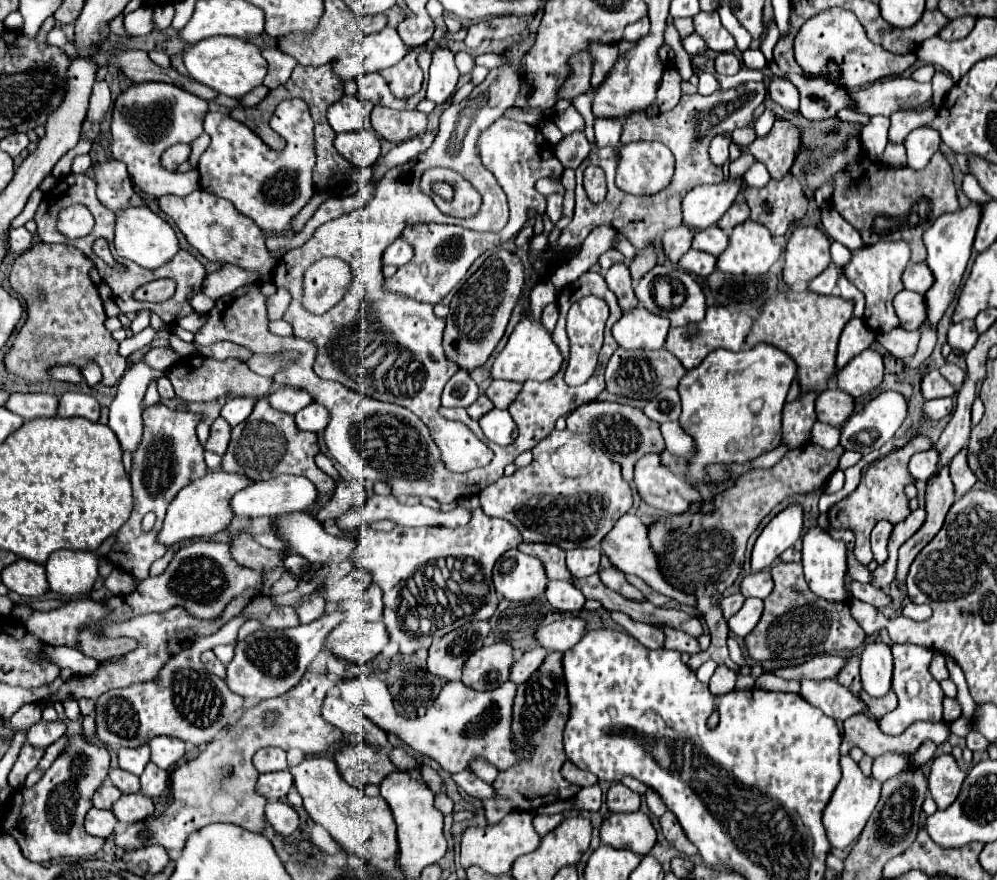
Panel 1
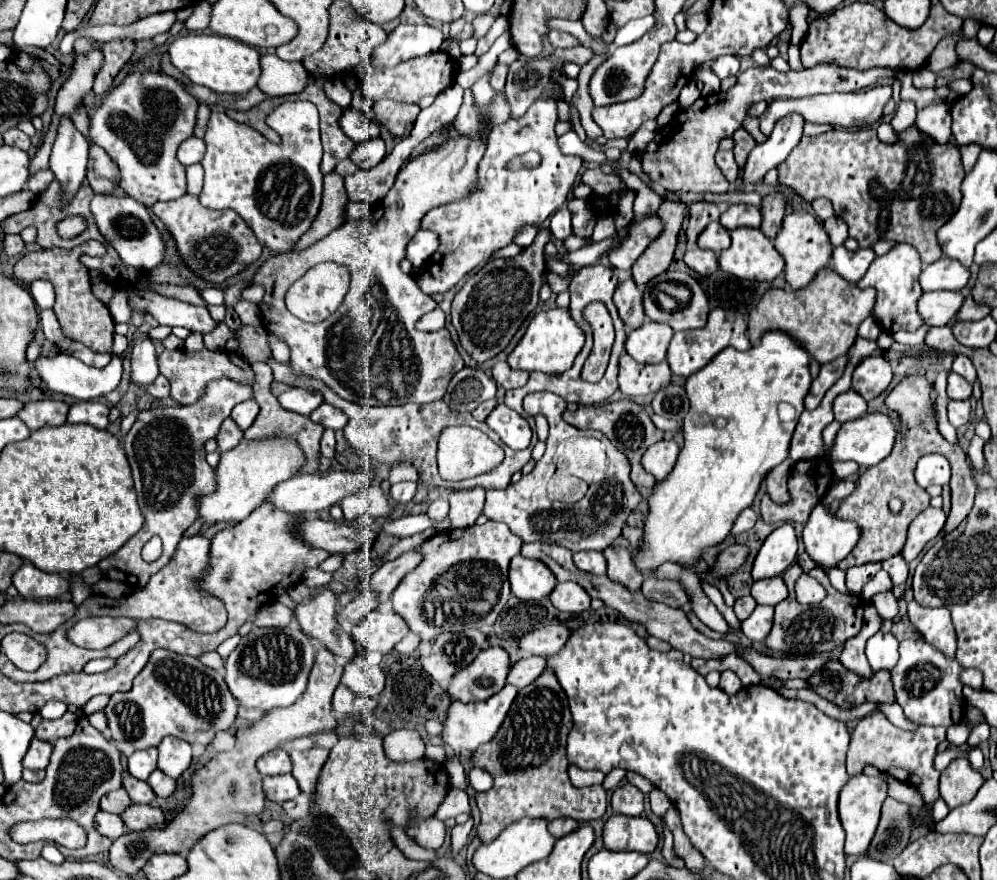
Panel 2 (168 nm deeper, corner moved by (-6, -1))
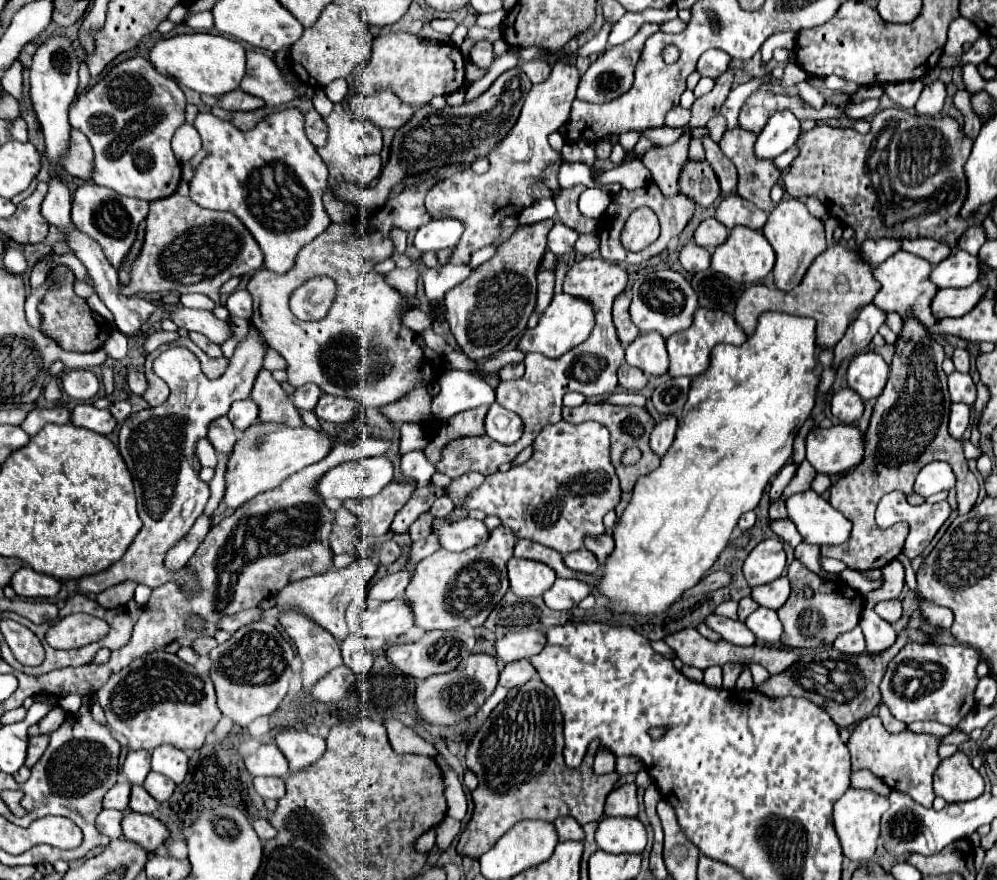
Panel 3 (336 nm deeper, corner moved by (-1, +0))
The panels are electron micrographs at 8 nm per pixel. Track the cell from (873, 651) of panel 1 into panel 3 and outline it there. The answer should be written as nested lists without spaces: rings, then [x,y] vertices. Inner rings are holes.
[[[873,609],[863,611],[859,625],[867,641],[867,653],[883,653],[897,639],[897,633],[893,631],[893,627],[887,621],[883,621]]]

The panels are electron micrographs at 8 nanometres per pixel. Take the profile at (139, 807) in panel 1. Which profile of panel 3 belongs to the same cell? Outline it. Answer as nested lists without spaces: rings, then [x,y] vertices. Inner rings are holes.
[[[127,811],[123,815],[121,825],[123,825],[125,839],[139,843],[143,849],[147,849],[151,853],[169,837],[167,827],[153,815]]]

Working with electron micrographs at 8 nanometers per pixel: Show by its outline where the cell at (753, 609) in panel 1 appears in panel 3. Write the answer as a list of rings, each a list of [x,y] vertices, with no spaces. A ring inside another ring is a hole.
[[[759,607],[757,611],[753,611],[747,617],[745,625],[757,637],[757,641],[777,643],[779,637],[781,637],[781,625],[779,625],[777,613],[767,609],[767,607]]]

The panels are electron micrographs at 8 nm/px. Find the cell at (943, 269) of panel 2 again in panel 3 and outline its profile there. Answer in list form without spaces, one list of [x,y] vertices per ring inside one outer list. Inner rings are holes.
[[[957,249],[953,255],[937,263],[931,271],[931,281],[937,287],[969,287],[979,277],[979,259]]]

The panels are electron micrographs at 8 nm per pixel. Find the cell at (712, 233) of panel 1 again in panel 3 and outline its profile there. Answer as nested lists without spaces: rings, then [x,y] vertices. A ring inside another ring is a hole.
[[[709,217],[709,219],[705,219],[697,227],[697,231],[695,231],[695,243],[701,245],[701,247],[705,247],[705,249],[709,249],[709,251],[713,251],[721,243],[725,243],[727,235],[729,235],[727,227],[721,225],[715,217]]]

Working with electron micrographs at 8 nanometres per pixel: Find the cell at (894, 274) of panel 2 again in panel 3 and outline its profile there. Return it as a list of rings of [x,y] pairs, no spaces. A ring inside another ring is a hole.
[[[897,251],[887,261],[873,267],[873,277],[881,283],[881,289],[875,295],[873,305],[883,309],[885,313],[899,313],[901,317],[907,317],[909,313],[913,313],[913,317],[919,323],[923,323],[925,327],[935,325],[937,319],[933,317],[929,305],[931,305],[931,297],[935,295],[937,287],[929,281],[929,273],[931,273],[929,261],[925,261],[923,257],[917,257],[913,253],[907,253],[907,251]]]

